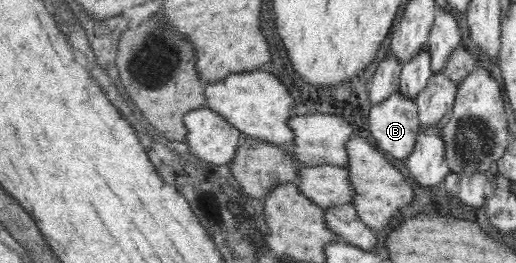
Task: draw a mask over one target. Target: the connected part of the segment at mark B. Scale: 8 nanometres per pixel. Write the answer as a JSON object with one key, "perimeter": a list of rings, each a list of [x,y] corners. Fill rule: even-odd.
{"perimeter":[[[395,92],[370,108],[368,125],[385,157],[405,161],[413,153],[420,132],[417,104]]]}

